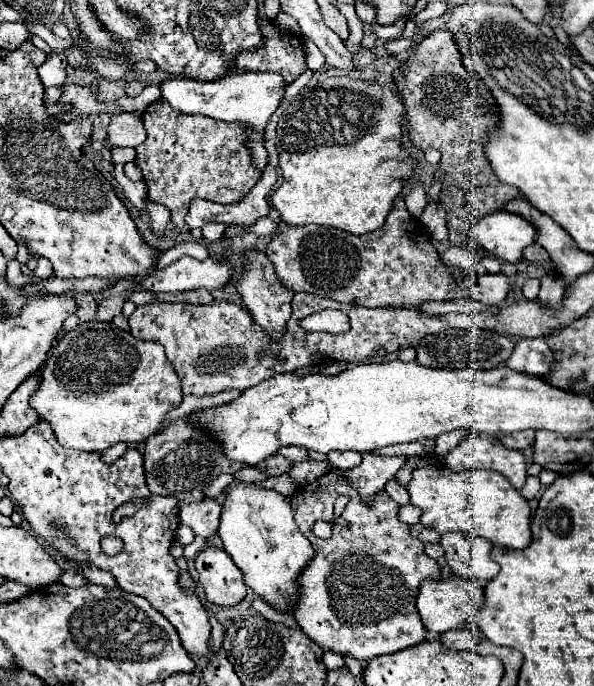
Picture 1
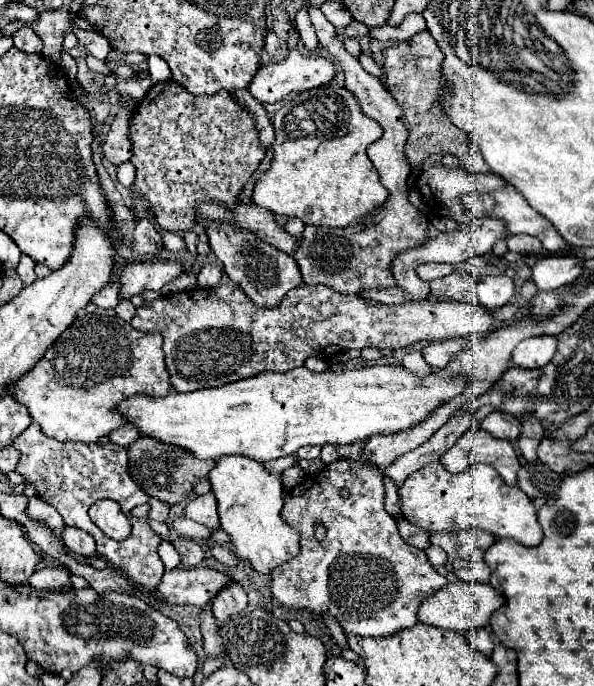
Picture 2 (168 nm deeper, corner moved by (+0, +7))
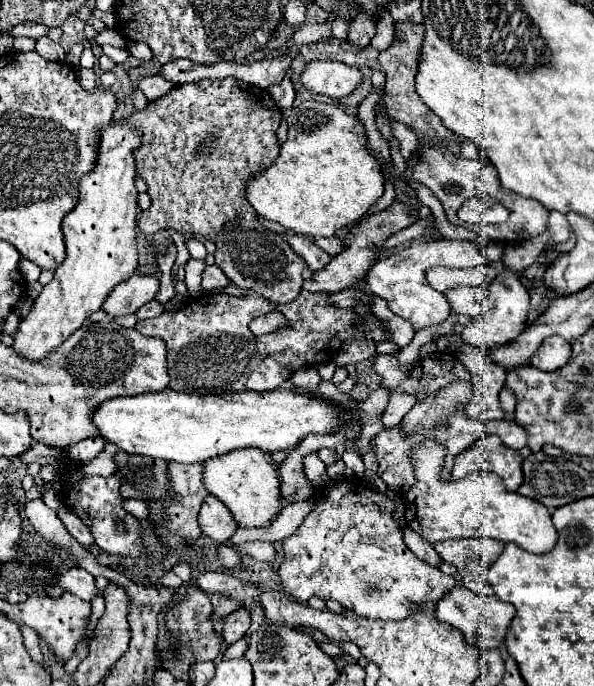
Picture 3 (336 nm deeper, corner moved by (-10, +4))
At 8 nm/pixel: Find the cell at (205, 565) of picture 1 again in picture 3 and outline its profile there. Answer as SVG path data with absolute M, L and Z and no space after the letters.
M240 607L238 611L234 611L234 613L230 613L228 617L224 617L222 641L224 641L226 645L236 643L238 639L242 639L242 637L246 635L248 627L250 627L250 613L248 613L244 607Z

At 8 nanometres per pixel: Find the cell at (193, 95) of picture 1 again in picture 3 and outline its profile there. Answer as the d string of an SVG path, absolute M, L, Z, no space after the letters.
M312 61L302 73L302 83L312 93L342 99L362 85L362 71L340 61Z

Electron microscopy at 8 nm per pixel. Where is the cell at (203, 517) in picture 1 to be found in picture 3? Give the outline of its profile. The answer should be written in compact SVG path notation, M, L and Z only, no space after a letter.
M208 495L202 503L202 509L198 513L198 525L202 533L214 539L216 543L226 543L238 529L238 523L230 515L230 509L212 495Z

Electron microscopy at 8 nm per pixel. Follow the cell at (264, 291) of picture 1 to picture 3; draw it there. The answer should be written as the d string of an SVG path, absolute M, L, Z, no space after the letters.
M224 77L176 85L170 93L150 101L142 111L126 119L144 133L142 147L134 157L138 157L138 175L148 183L148 195L152 199L150 209L142 211L138 217L138 229L144 235L152 235L172 227L182 235L198 233L206 239L212 239L216 243L216 265L226 273L226 277L236 287L244 291L256 291L272 303L288 303L290 299L296 299L302 281L310 279L312 275L304 259L294 253L282 235L272 235L262 227L256 211L246 199L248 179L262 171L262 167L268 167L280 153L280 143L276 137L280 117L280 107L266 89L242 83L236 77Z

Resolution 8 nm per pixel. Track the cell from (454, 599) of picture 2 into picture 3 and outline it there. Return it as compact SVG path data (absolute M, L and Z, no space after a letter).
M456 585L450 589L450 593L444 595L444 599L436 605L436 617L456 629L460 629L466 637L468 645L474 645L480 649L480 653L488 653L492 649L498 649L500 643L506 637L506 629L510 627L510 621L514 617L514 607L510 603L500 601L498 597L480 597L468 591L462 585Z

